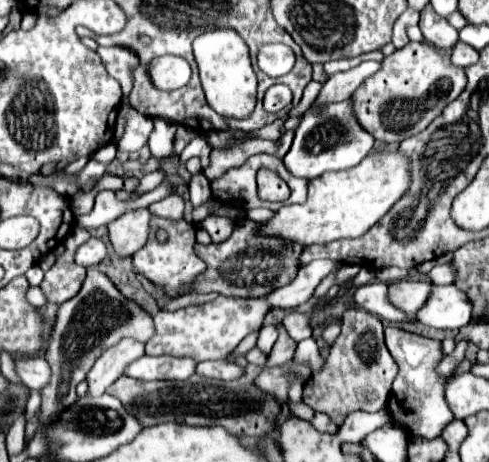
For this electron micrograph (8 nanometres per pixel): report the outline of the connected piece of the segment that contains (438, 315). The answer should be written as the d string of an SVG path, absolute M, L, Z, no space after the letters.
M432 285L432 287L434 291L430 291L430 299L426 299L426 303L422 305L422 311L416 313L418 323L434 329L462 329L464 325L468 325L472 315L472 305L468 297L462 295L462 291L456 289L454 285Z

